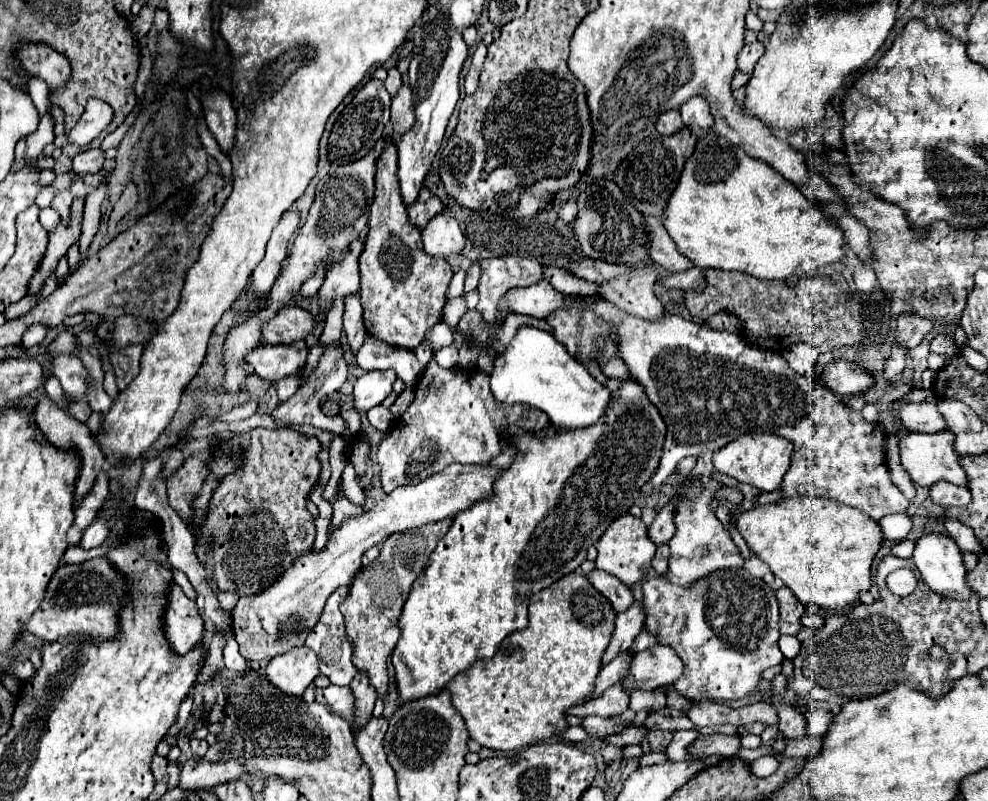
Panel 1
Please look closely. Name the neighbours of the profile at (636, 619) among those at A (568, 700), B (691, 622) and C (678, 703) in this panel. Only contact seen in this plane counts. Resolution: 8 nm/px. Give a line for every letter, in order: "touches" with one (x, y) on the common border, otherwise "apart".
A: touches (609, 642)
B: touches (644, 616)
C: apart

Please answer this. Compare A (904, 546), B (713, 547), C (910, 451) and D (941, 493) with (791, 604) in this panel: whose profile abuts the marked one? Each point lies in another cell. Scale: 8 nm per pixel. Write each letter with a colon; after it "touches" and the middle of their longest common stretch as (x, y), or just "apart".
A: apart
B: apart
C: apart
D: apart

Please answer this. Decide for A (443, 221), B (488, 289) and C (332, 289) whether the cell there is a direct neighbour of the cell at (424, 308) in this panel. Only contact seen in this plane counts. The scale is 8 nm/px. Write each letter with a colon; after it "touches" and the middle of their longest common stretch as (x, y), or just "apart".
A: touches (425, 250)
B: apart
C: touches (359, 266)

